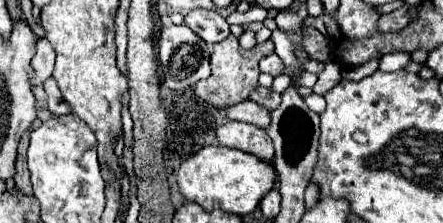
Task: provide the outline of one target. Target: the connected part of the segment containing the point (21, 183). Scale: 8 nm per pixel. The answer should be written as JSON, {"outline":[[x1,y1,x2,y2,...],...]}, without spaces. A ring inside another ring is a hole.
{"outline":[[26,132,20,140,18,146,18,158,16,158,16,188,22,190,26,196,32,196,32,184,30,184,30,172,28,172,28,162,26,162,26,150,28,150,28,142,30,142,30,132]]}

